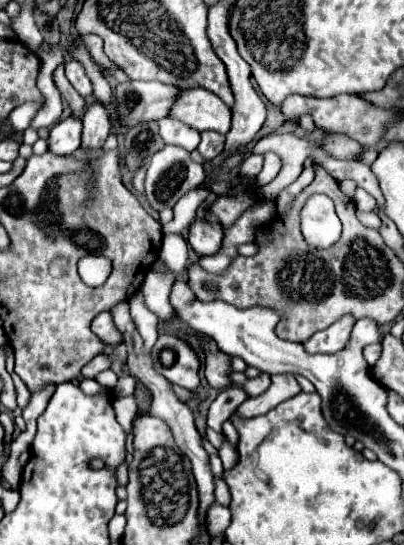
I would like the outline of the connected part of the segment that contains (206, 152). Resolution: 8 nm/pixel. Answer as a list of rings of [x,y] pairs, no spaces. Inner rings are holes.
[[[202,132],[202,140],[198,144],[198,152],[202,154],[204,160],[214,160],[220,156],[224,148],[224,136],[218,132]]]

